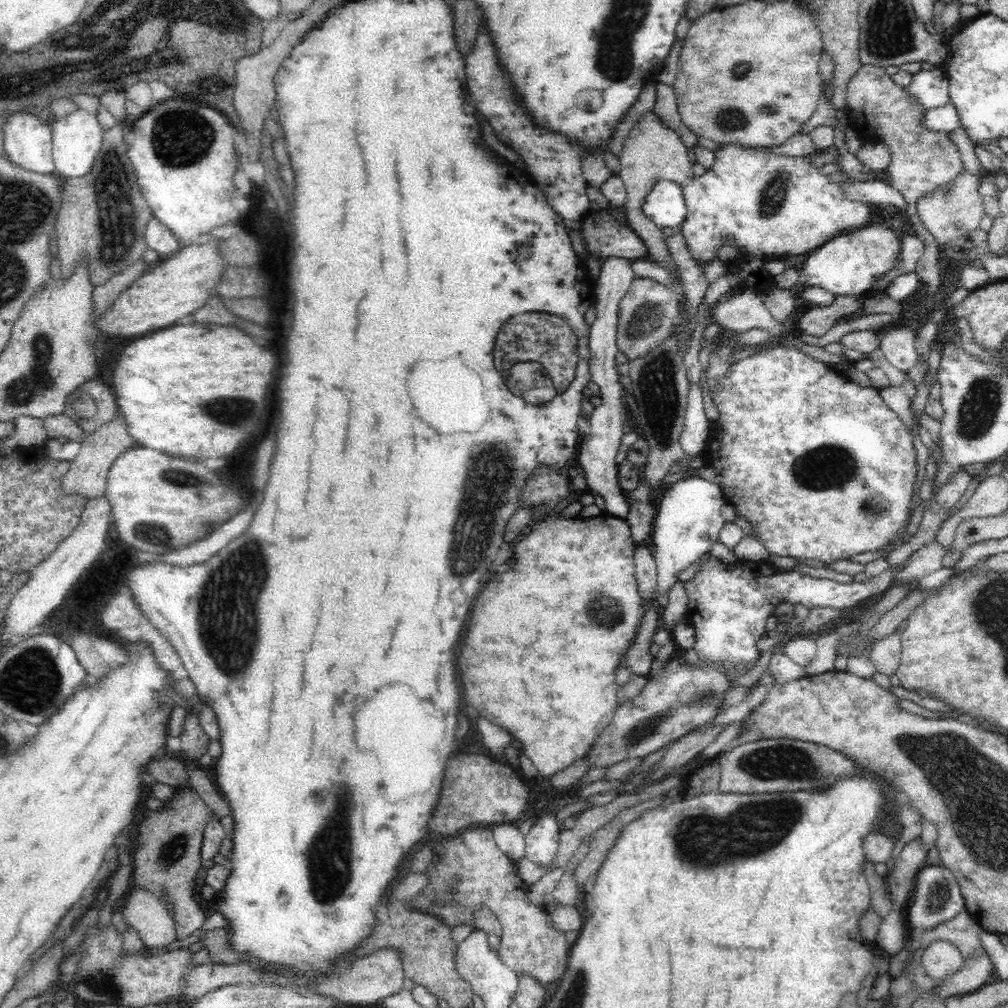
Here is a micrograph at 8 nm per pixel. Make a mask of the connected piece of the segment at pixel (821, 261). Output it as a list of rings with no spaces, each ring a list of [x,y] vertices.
[[[866,224],[856,231],[837,235],[837,238],[830,239],[824,246],[803,256],[798,278],[806,287],[822,288],[835,295],[864,294],[884,275],[892,276],[890,268],[898,260],[898,250],[901,250],[900,240],[890,228],[880,224]]]

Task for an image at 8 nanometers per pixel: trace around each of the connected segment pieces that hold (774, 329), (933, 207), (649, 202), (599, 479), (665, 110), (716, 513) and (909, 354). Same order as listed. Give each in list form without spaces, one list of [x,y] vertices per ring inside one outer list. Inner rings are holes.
[[[745,290],[743,296],[734,295],[726,304],[718,304],[711,313],[711,321],[721,326],[724,332],[745,333],[753,328],[768,330],[770,334],[784,336],[790,332],[790,327],[785,324],[776,323],[768,313],[766,306],[763,304],[762,295],[757,291]]]
[[[965,168],[960,170],[959,176],[948,181],[946,186],[940,186],[930,193],[924,193],[924,198],[916,200],[916,211],[926,230],[932,234],[936,244],[941,248],[943,244],[962,238],[965,234],[979,228],[984,212],[984,193],[980,192],[981,178],[968,172]]]
[[[661,179],[649,191],[642,209],[660,230],[680,226],[687,213],[682,187],[669,179]]]
[[[609,257],[602,264],[602,272],[596,279],[595,284],[595,302],[593,308],[596,309],[596,321],[590,325],[589,330],[589,372],[591,375],[591,383],[596,384],[600,389],[599,397],[601,398],[601,404],[595,408],[591,415],[590,421],[590,433],[586,436],[580,437],[579,441],[579,456],[578,462],[584,470],[584,476],[586,476],[586,486],[588,490],[592,492],[591,495],[601,497],[604,501],[607,514],[615,516],[615,518],[627,518],[629,514],[628,506],[626,505],[625,494],[618,484],[618,467],[616,458],[618,449],[620,447],[620,439],[625,434],[623,431],[623,410],[624,410],[624,398],[626,392],[623,390],[619,382],[619,373],[616,370],[616,360],[614,359],[618,354],[618,347],[616,347],[616,324],[618,322],[618,308],[621,298],[624,298],[626,291],[632,285],[632,282],[636,279],[631,268],[632,262],[626,258]]]
[[[657,81],[654,85],[656,100],[654,100],[652,110],[658,115],[659,121],[663,123],[665,127],[676,131],[676,134],[679,134],[682,142],[696,146],[696,135],[682,122],[677,111],[675,90]]]
[[[697,474],[670,479],[658,499],[650,537],[657,570],[657,595],[663,595],[676,584],[676,574],[709,553],[712,545],[719,541],[719,532],[727,524],[720,513],[726,500],[717,484]]]
[[[897,325],[880,339],[887,361],[902,372],[908,373],[916,364],[915,332],[907,327]]]

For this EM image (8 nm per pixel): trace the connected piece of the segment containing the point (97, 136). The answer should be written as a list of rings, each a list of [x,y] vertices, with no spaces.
[[[83,109],[56,118],[56,122],[51,124],[52,136],[54,136],[53,161],[55,162],[55,174],[63,179],[82,178],[92,170],[93,162],[100,154],[103,141],[103,129],[98,123],[98,119],[90,114],[86,114]]]

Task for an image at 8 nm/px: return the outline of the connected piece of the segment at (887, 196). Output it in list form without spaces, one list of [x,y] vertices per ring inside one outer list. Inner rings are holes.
[[[848,177],[841,184],[841,189],[850,200],[868,202],[869,204],[892,204],[901,211],[907,210],[907,202],[899,190],[892,188],[888,182],[871,180],[866,183],[857,182]]]

